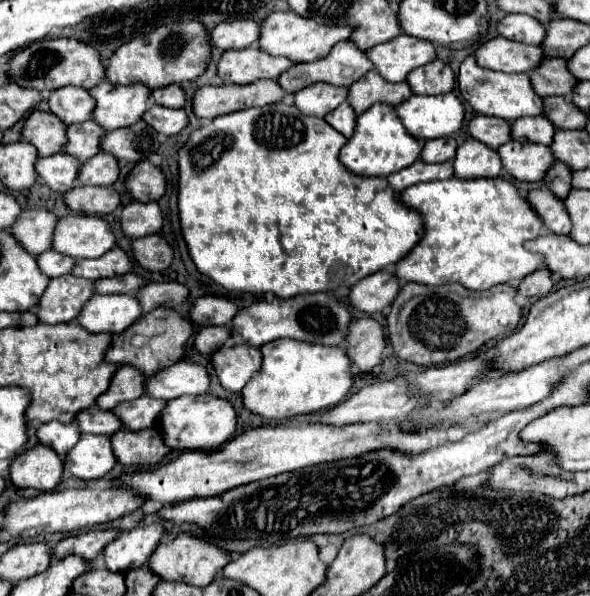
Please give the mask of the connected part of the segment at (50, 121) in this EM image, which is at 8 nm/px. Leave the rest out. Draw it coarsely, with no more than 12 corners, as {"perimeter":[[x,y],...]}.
{"perimeter":[[34,110],[22,140],[38,156],[62,150],[66,126],[52,112]]}

